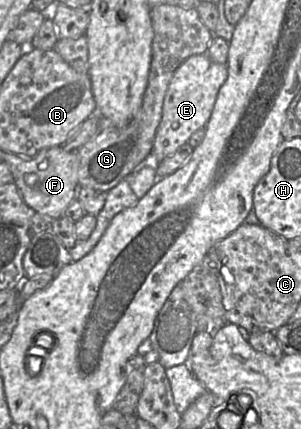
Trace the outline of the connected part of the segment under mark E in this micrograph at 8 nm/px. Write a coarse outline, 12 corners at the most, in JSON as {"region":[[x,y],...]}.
{"region":[[193,55],[164,97],[159,162],[206,127],[227,64]]}

